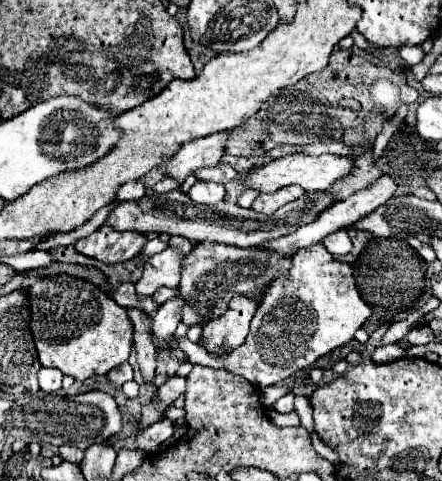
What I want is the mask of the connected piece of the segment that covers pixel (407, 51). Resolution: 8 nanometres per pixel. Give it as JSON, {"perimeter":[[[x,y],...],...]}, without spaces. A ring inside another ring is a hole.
{"perimeter":[[[404,45],[398,50],[398,53],[410,67],[420,63],[425,56],[421,46]]]}

